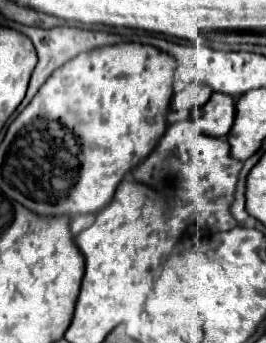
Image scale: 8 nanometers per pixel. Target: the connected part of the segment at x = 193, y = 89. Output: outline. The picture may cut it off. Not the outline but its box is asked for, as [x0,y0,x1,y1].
[171,82,213,110]

